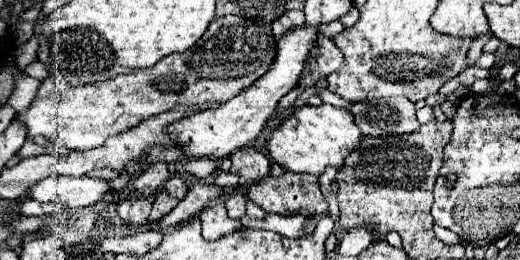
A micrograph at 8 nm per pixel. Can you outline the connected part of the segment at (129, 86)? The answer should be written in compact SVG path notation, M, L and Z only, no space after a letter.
M240 16L214 18L208 30L204 32L204 36L190 50L180 54L170 54L152 68L138 68L130 74L122 74L98 84L76 86L76 88L72 88L68 82L46 78L38 88L38 94L32 106L22 116L18 116L18 120L26 124L30 138L54 136L56 142L66 148L90 150L90 148L102 146L110 136L138 126L142 120L150 116L158 116L162 112L174 110L178 104L200 106L206 102L218 102L218 104L228 102L230 98L234 98L236 94L252 86L262 74L266 74L274 58L276 58L276 38L268 24L250 20L250 18L240 18Z

